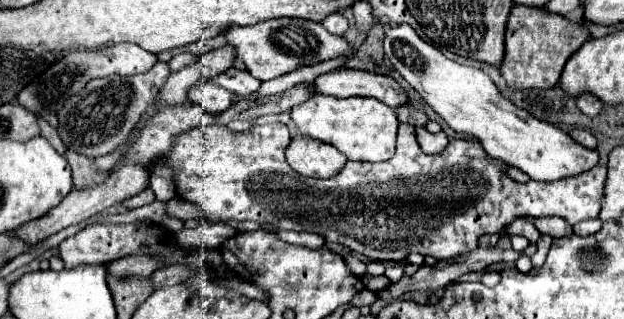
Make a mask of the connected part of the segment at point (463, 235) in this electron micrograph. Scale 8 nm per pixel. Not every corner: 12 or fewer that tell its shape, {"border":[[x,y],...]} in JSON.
{"border":[[281,123],[167,155],[207,221],[317,233],[373,261],[451,259],[519,217],[597,219],[607,167],[517,183],[475,139],[331,179]]}

